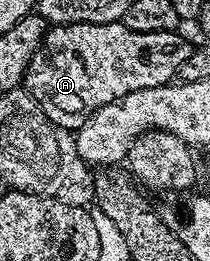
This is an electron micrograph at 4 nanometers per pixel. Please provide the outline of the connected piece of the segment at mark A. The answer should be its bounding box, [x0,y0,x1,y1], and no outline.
[25,22,192,132]

